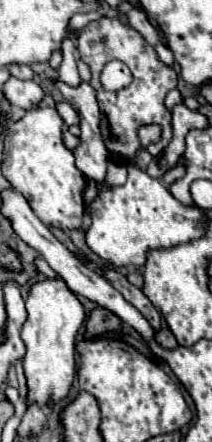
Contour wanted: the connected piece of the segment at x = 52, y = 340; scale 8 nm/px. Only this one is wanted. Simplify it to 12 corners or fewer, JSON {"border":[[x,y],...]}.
{"border":[[61,275],[33,283],[21,339],[29,399],[63,399],[85,309]]}

